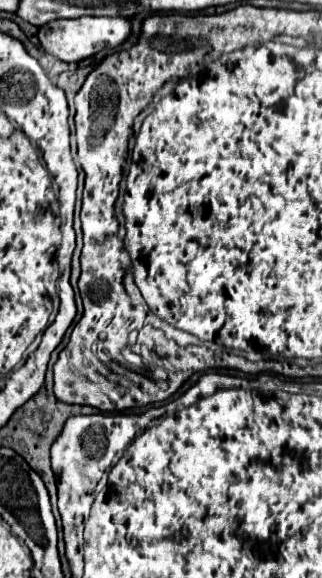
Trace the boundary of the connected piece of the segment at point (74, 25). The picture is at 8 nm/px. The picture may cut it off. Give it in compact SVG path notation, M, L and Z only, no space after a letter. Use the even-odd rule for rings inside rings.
M84 16L84 18L76 18L76 20L54 20L54 22L40 26L40 30L38 30L40 48L46 54L52 54L54 58L58 58L62 62L86 60L86 58L98 54L100 50L120 46L128 36L130 36L130 20L122 18L122 16L118 16L118 18Z

